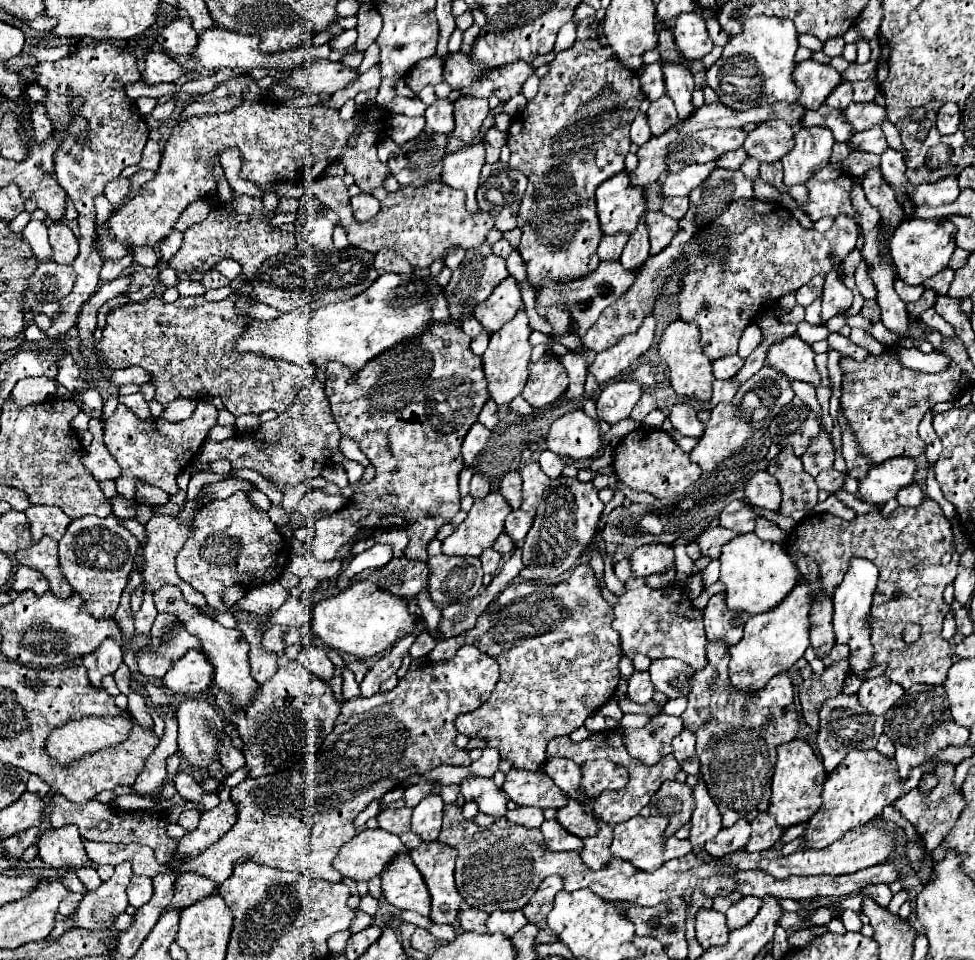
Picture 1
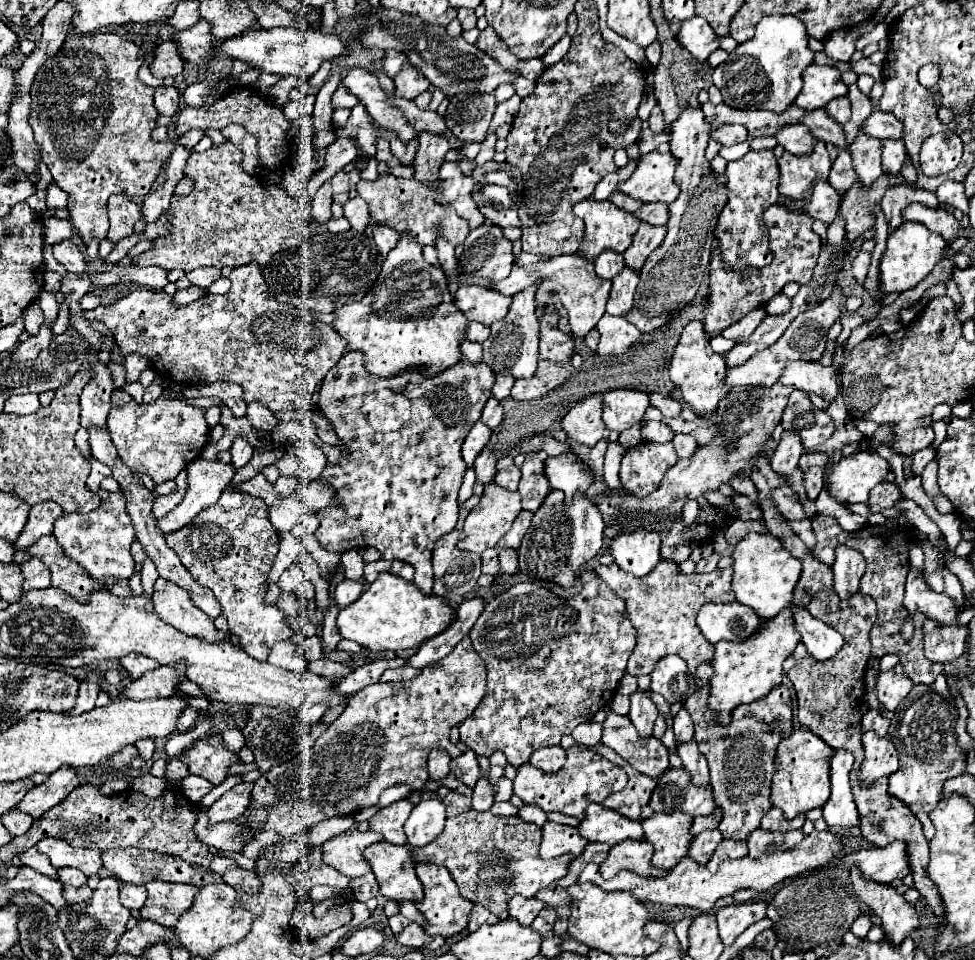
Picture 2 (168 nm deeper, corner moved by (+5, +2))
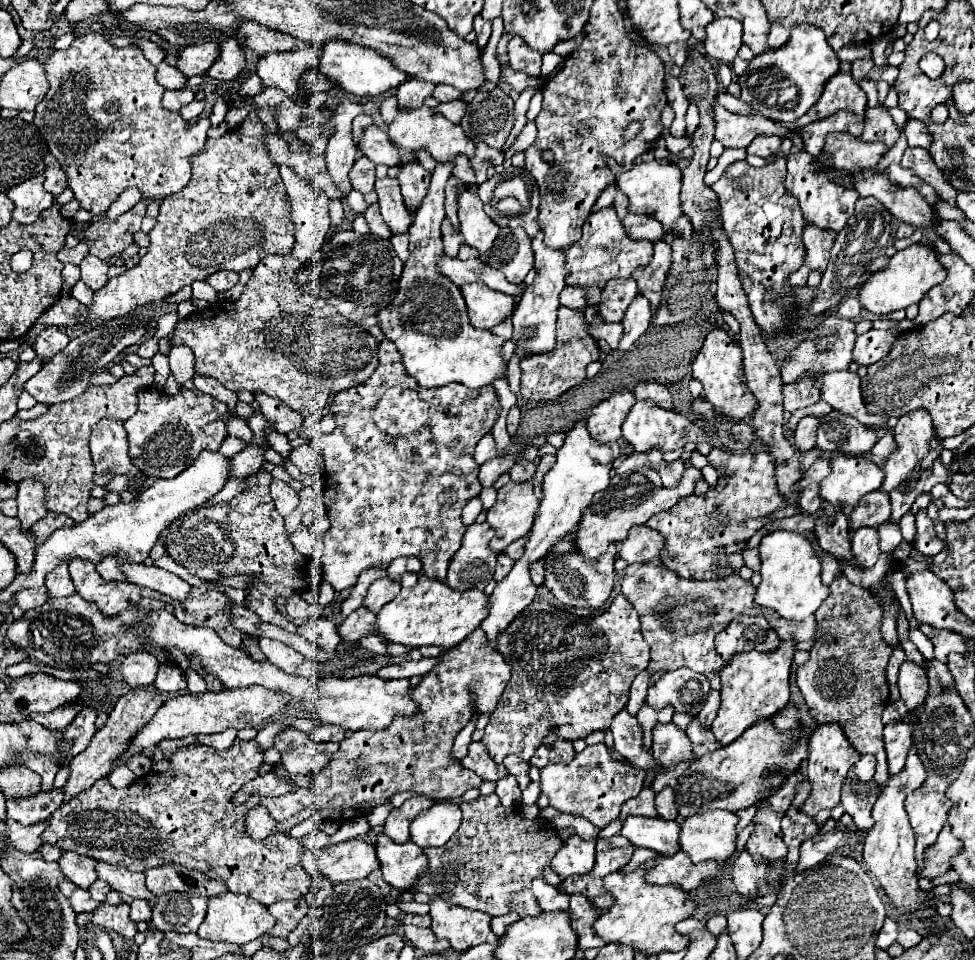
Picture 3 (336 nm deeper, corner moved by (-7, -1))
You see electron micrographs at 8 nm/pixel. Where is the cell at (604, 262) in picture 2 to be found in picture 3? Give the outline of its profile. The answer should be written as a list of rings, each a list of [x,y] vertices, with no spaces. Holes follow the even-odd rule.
[[[632,278],[610,280],[602,290],[600,298],[600,316],[604,316],[604,322],[622,322],[626,308],[632,304],[636,296],[638,288]]]

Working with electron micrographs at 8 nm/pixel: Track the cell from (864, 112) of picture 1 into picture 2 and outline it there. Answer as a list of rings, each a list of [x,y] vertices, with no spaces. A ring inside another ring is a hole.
[[[872,111],[870,117],[866,117],[862,121],[862,133],[866,135],[872,135],[876,139],[900,139],[902,137],[902,123],[892,115],[892,113],[886,113],[886,111]]]

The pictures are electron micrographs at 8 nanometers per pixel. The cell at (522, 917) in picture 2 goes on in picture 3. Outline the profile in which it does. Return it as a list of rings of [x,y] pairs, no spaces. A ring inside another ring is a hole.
[[[534,880],[532,882],[532,894],[536,896],[536,900],[538,900],[538,904],[544,912],[568,910],[570,896],[564,894],[560,888],[554,888],[554,886],[546,884],[544,880]]]

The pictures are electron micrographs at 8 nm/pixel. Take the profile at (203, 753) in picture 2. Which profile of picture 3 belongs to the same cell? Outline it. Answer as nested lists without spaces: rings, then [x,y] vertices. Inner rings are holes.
[[[236,740],[228,750],[216,750],[202,744],[182,748],[170,756],[172,768],[168,772],[150,772],[148,776],[138,778],[134,784],[122,790],[110,786],[106,778],[100,778],[92,784],[92,788],[64,802],[50,816],[50,828],[44,830],[42,842],[48,842],[60,850],[72,850],[94,860],[118,864],[132,872],[146,872],[150,868],[158,868],[160,864],[182,864],[190,870],[194,868],[204,872],[208,878],[222,880],[228,892],[246,894],[264,906],[280,900],[296,900],[304,896],[312,884],[312,878],[304,872],[300,862],[300,856],[304,852],[304,846],[300,844],[302,840],[296,840],[290,834],[272,834],[264,842],[250,842],[250,836],[244,830],[244,818],[250,808],[264,804],[272,818],[278,822],[284,821],[302,808],[310,806],[314,794],[308,788],[294,788],[294,794],[286,794],[280,798],[252,796],[246,804],[234,806],[230,798],[250,780],[250,776],[258,776],[258,768],[262,762],[264,752],[256,740]]]

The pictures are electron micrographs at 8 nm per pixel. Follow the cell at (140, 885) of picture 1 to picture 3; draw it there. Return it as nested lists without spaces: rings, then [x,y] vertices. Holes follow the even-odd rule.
[[[134,900],[130,904],[130,918],[138,924],[138,922],[150,922],[152,918],[152,908],[148,908],[148,904],[144,904],[144,900]]]

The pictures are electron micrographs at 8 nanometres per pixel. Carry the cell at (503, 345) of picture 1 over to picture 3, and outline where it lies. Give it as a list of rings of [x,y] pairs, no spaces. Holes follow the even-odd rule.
[[[538,232],[532,240],[532,248],[536,254],[536,262],[534,262],[536,278],[522,294],[522,300],[516,308],[516,314],[512,316],[512,322],[514,322],[512,336],[516,340],[516,354],[518,356],[526,356],[532,352],[550,352],[550,348],[554,348],[554,340],[556,340],[556,310],[560,306],[558,296],[560,296],[562,288],[566,286],[564,280],[568,276],[568,270],[564,268],[566,252],[552,250],[542,240],[544,240],[544,232]]]

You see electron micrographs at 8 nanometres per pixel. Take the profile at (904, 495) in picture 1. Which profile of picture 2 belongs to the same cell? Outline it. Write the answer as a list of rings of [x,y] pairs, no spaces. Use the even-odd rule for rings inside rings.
[[[880,483],[880,485],[876,485],[876,489],[872,489],[872,497],[868,499],[868,505],[874,513],[878,513],[882,509],[894,507],[894,503],[900,497],[902,497],[902,491],[896,483]]]

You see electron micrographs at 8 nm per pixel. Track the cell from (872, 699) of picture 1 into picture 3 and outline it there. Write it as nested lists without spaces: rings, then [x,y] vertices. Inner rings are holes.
[[[906,660],[900,666],[900,678],[898,678],[898,688],[900,688],[900,696],[906,702],[906,706],[910,710],[918,708],[926,694],[928,694],[928,676],[926,670],[910,660]]]

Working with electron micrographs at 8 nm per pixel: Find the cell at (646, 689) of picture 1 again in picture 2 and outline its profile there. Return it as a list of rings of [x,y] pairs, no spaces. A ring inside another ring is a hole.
[[[636,691],[630,695],[630,713],[628,717],[632,719],[634,727],[638,729],[638,733],[642,737],[650,737],[652,735],[652,729],[654,729],[654,721],[658,717],[658,709],[656,705],[652,703],[652,699],[648,697],[648,691]]]

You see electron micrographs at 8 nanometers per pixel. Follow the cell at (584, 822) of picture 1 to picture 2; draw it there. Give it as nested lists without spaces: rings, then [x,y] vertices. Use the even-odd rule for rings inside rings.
[[[588,803],[586,815],[576,829],[580,837],[608,845],[616,845],[624,839],[642,839],[644,835],[640,821],[632,821],[616,811],[608,811],[600,803]]]

